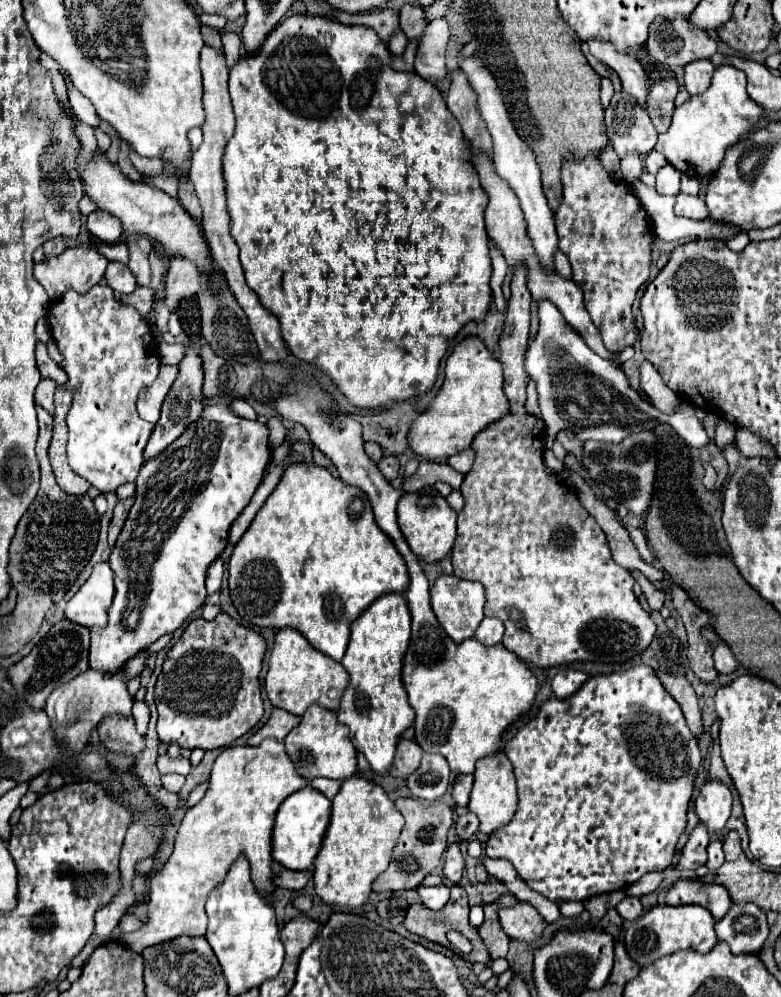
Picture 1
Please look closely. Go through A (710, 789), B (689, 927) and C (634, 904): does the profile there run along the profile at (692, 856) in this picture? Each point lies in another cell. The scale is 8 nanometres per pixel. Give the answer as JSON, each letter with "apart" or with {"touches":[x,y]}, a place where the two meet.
{"A":{"touches":[707,827]},"B":"apart","C":"apart"}

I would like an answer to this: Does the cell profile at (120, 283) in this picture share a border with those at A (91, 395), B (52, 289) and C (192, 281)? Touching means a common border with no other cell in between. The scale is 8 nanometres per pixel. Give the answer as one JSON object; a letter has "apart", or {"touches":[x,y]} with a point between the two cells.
{"A":{"touches":[109,286]},"B":{"touches":[104,272]},"C":"apart"}

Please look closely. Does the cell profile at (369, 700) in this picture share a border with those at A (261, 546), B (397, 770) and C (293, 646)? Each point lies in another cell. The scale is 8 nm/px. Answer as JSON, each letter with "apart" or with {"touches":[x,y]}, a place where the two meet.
{"A":{"touches":[361,614]},"B":{"touches":[394,754]},"C":{"touches":[345,686]}}

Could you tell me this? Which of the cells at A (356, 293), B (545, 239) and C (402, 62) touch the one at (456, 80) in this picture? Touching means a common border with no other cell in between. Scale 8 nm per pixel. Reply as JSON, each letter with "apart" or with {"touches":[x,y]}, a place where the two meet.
{"A":{"touches":[454,117]},"B":{"touches":[477,104]},"C":"apart"}

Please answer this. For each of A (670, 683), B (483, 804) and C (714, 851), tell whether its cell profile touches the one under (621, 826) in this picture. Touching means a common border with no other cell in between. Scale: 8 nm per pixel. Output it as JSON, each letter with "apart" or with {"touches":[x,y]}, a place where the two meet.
{"A":{"touches":[677,703]},"B":{"touches":[516,790]},"C":"apart"}

